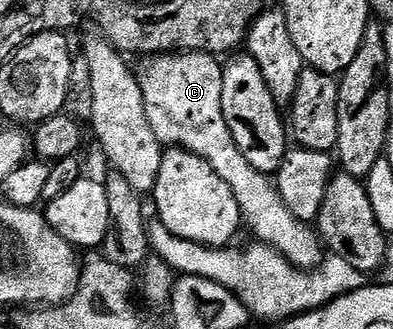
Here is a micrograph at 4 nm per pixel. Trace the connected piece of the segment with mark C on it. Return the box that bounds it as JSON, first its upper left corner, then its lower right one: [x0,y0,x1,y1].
[134,51,326,271]

